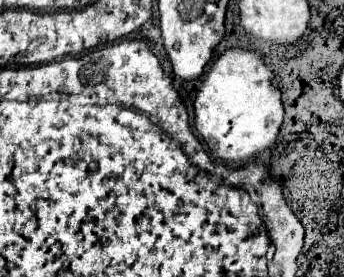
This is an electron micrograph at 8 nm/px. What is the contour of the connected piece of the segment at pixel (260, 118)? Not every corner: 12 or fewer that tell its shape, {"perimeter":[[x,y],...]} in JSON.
{"perimeter":[[258,53],[206,69],[194,127],[212,157],[252,161],[284,107]]}

